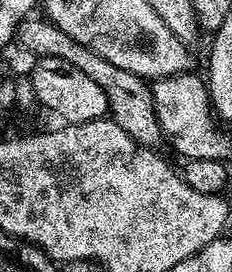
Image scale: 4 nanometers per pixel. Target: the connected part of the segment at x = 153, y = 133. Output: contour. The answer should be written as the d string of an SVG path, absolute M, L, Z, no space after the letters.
M46 16L26 18L19 26L17 42L33 52L38 59L60 58L81 68L81 72L85 72L85 76L89 76L89 80L95 81L105 92L107 109L112 122L116 122L134 142L140 142L142 146L159 148L159 145L164 145L163 129L157 120L148 79L134 75L133 72L119 68L108 60L102 59L101 56L95 55L85 45L67 36L57 24L51 22Z

